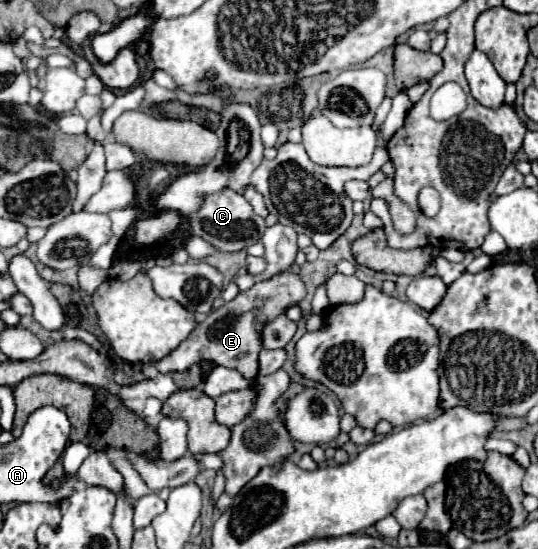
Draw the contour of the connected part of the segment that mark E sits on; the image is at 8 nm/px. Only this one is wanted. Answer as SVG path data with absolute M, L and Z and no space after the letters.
M280 273L268 281L256 283L248 291L238 293L238 297L220 309L208 313L208 317L196 325L188 339L168 357L158 363L152 363L162 373L186 371L190 365L200 360L218 363L235 369L246 379L258 379L258 353L262 351L262 323L274 319L274 315L286 313L288 307L300 303L306 297L306 287L296 273Z

